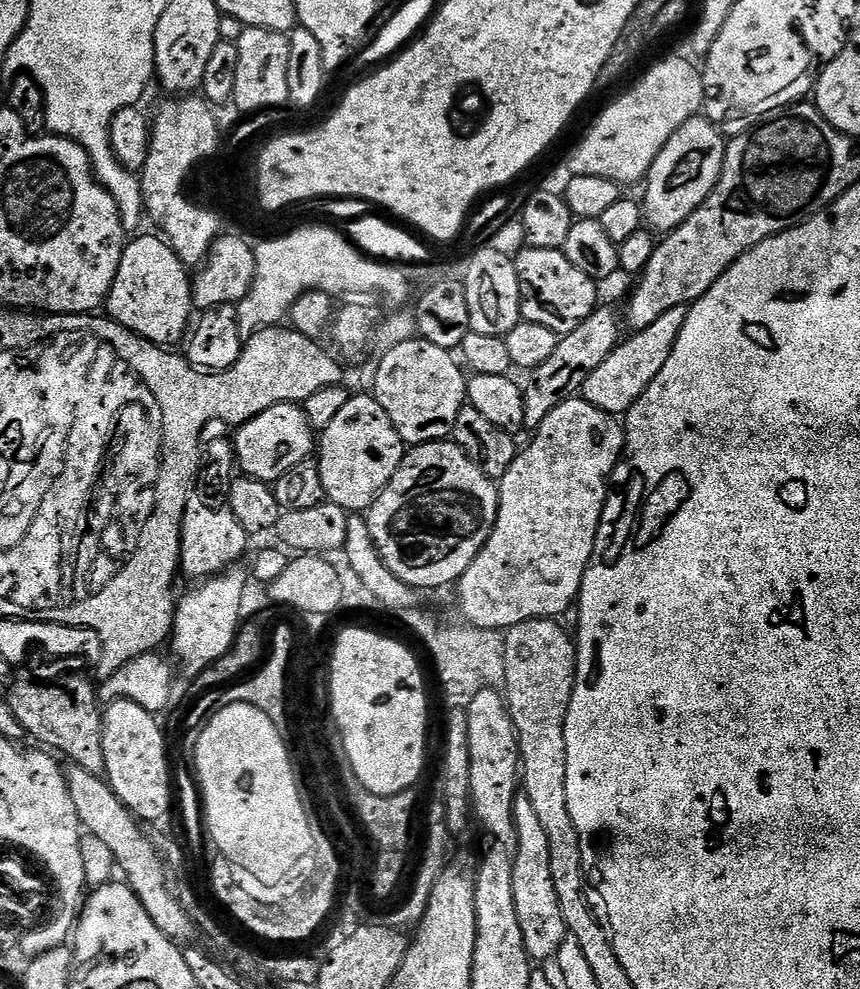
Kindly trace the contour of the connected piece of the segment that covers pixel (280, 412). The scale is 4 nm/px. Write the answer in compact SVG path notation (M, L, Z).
M279 404L262 410L254 418L235 429L234 460L243 475L261 480L263 484L275 484L276 479L290 466L309 459L318 444L317 433L310 426L303 407L300 404Z

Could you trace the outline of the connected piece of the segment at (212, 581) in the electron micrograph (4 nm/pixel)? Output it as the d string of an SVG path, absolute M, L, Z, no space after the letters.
M232 566L218 576L197 583L193 592L188 592L185 596L183 593L179 597L176 606L176 619L172 621L170 645L172 644L173 650L176 651L181 666L189 672L189 677L196 677L203 668L208 668L215 660L222 658L222 654L226 654L226 650L230 650L236 632L242 623L240 611L244 608L244 587L247 584L250 584L249 573L245 569L243 572L240 566Z

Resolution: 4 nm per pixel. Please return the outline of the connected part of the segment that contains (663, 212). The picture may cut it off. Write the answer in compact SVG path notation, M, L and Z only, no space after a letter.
M703 115L687 120L666 142L666 146L654 158L652 169L643 185L642 207L647 227L656 234L667 234L682 226L702 202L714 190L724 165L725 137L719 128Z

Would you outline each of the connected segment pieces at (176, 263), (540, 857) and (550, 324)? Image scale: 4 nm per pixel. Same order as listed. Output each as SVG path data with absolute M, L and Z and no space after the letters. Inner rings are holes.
M137 235L125 243L118 274L108 291L106 309L115 323L126 326L142 338L161 346L176 346L180 339L180 343L185 339L193 319L190 272L167 240L159 235L144 235Z
M520 794L513 800L512 821L518 834L518 854L514 858L514 910L518 910L518 926L522 926L524 949L533 961L551 961L558 946L562 946L570 933L550 878L550 842L528 796Z
M521 247L514 259L520 283L520 315L538 326L546 326L564 337L590 318L598 308L596 302L597 281L586 275L561 249Z

